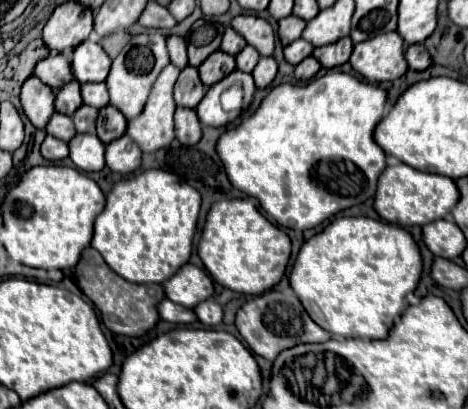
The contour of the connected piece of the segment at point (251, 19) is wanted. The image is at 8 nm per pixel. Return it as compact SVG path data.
M243 14L231 22L231 28L235 28L251 46L255 46L261 56L273 56L277 36L267 20L253 14Z

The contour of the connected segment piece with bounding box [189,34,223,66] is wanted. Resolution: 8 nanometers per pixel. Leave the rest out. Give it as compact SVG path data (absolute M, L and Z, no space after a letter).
M217 34L217 38L211 40L211 42L205 44L205 46L189 44L189 64L191 64L191 66L199 66L199 64L203 64L207 56L211 56L215 50L219 50L221 36L223 36L223 34Z

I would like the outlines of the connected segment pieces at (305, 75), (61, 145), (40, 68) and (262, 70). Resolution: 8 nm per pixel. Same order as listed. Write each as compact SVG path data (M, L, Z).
M309 58L309 60L303 60L301 64L295 66L295 78L297 80L311 80L319 70L321 70L321 64L315 58Z
M47 136L47 138L43 140L43 144L41 144L41 154L43 154L47 160L53 160L53 162L65 160L65 158L69 156L69 146L67 146L63 140L55 138L55 136Z
M71 52L61 54L49 54L45 60L41 60L35 68L35 76L43 80L53 90L59 90L63 84L73 80L71 70Z
M261 58L259 64L255 66L255 72L253 72L257 88L267 88L275 80L277 70L279 70L279 66L277 66L275 58Z

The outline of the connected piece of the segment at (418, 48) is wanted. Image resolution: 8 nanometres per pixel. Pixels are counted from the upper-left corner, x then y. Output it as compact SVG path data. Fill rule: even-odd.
M413 44L407 48L405 52L407 56L407 62L409 62L409 68L411 70L427 70L431 66L431 56L427 52L427 48L423 44Z

